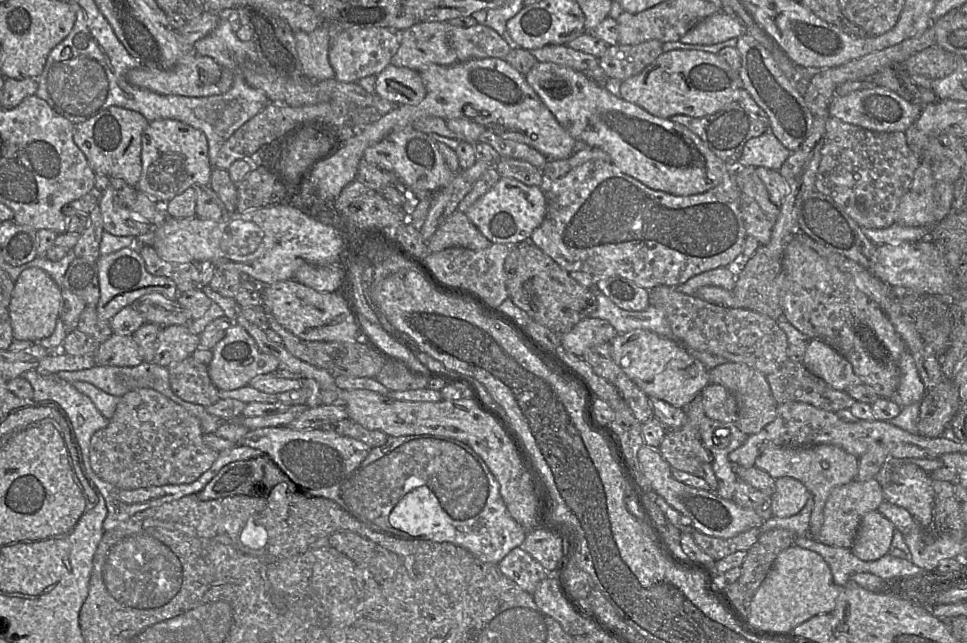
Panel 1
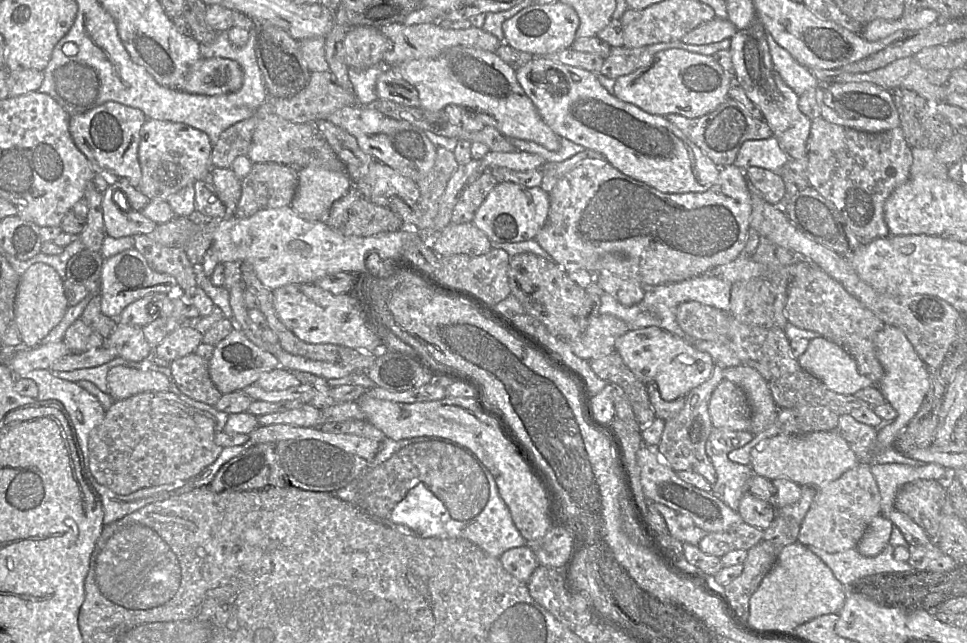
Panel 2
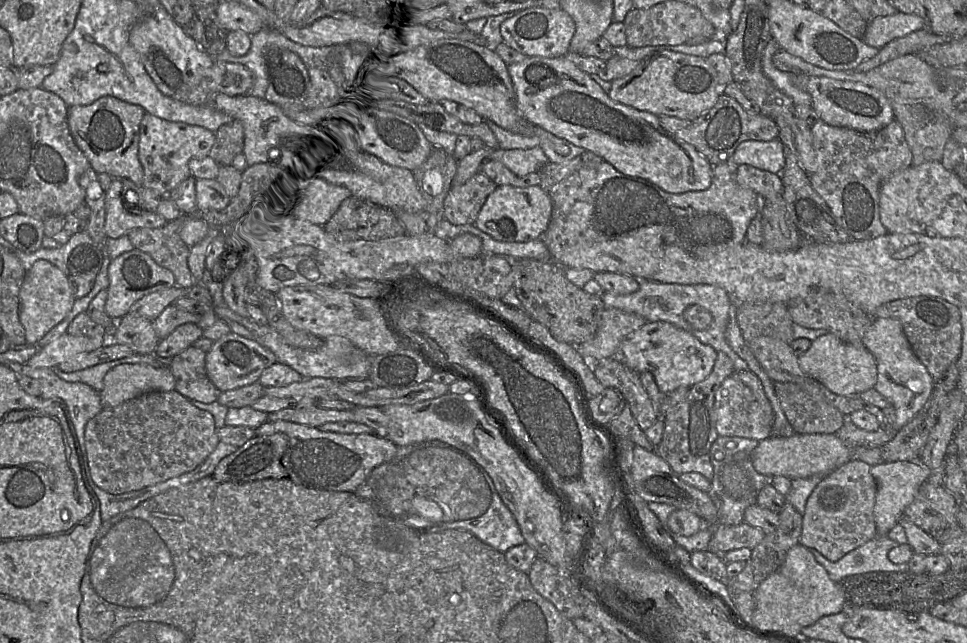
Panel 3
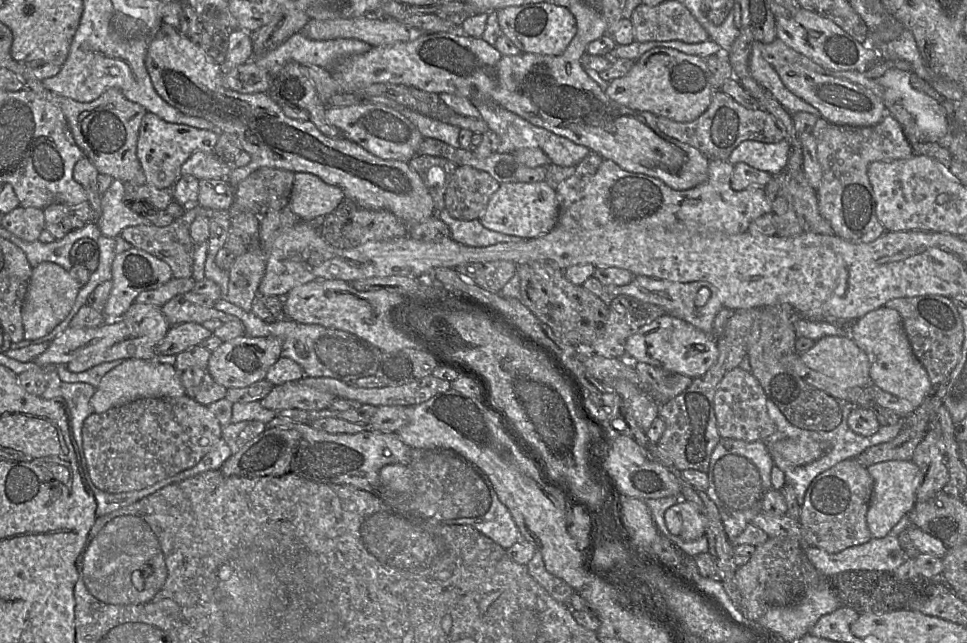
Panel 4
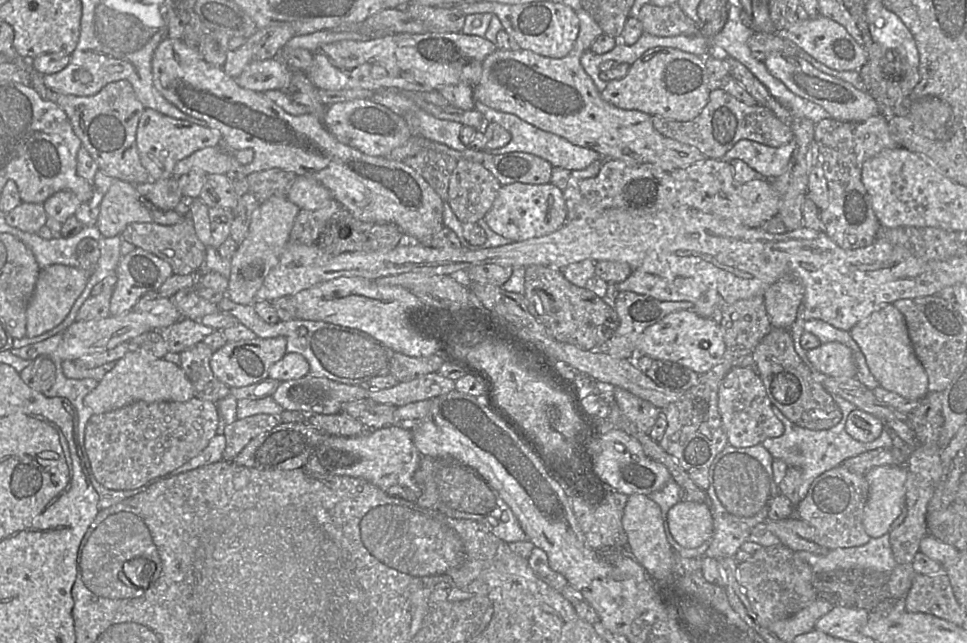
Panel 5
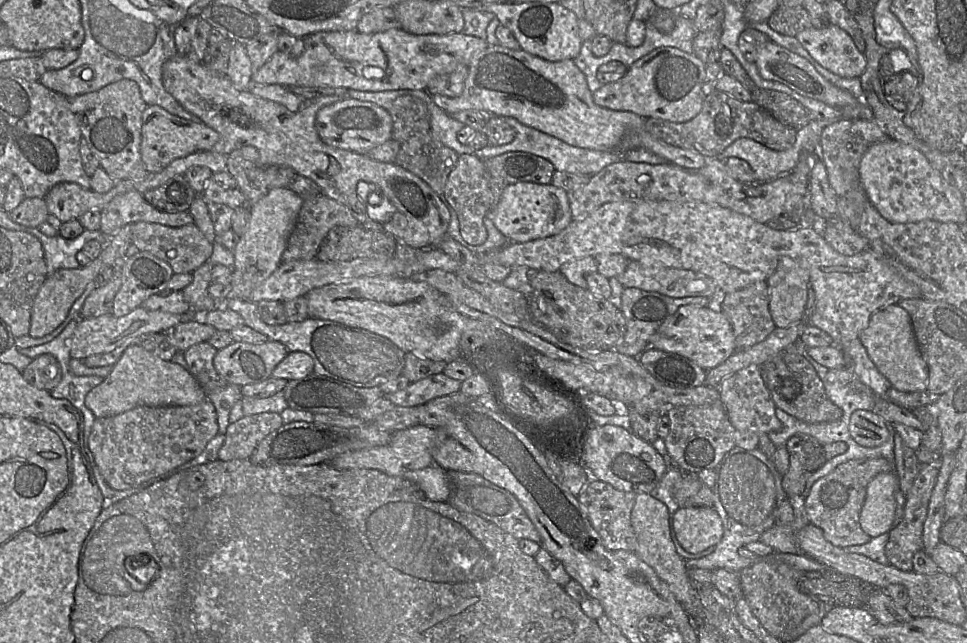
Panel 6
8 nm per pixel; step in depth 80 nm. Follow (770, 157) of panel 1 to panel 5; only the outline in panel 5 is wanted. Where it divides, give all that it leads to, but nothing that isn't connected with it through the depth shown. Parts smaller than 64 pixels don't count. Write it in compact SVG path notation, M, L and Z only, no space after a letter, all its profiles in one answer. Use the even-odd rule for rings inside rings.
M794 138L780 147L770 147L743 139L738 141L721 159L729 163L734 159L742 160L766 180L772 180L786 171L795 148Z

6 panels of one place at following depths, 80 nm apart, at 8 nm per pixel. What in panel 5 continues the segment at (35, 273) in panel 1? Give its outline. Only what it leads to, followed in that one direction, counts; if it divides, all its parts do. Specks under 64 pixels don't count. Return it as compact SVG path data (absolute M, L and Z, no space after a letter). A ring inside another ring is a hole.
M53 264L41 269L26 311L26 336L33 338L59 325L85 289L89 277L90 273L82 269L62 264Z

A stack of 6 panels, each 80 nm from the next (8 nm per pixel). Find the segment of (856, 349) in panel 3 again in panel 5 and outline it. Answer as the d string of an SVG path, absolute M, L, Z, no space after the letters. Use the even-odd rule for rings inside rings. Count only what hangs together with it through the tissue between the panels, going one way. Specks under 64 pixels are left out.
M840 342L823 343L807 351L808 360L822 374L834 378L856 377L852 351Z

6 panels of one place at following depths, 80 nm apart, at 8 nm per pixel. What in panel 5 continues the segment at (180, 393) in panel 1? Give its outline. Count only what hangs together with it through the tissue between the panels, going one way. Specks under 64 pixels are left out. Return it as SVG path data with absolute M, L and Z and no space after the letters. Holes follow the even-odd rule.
M199 342L180 353L180 367L191 381L196 398L217 403L230 394L230 388L213 374L210 367L213 353L204 342Z

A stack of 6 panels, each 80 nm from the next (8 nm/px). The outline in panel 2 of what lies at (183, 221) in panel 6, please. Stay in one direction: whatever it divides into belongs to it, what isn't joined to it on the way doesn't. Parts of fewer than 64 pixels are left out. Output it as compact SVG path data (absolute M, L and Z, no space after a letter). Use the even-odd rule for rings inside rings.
M111 181L102 193L102 210L105 233L113 238L150 234L158 224L144 216L140 211L121 210L114 202L114 192L117 190Z

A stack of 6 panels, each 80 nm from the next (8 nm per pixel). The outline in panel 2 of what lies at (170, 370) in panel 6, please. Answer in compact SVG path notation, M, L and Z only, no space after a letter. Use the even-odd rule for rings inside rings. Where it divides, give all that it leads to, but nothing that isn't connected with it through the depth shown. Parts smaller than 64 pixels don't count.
M117 365L108 371L107 385L109 395L117 401L146 391L167 392L170 389L170 380L154 370Z

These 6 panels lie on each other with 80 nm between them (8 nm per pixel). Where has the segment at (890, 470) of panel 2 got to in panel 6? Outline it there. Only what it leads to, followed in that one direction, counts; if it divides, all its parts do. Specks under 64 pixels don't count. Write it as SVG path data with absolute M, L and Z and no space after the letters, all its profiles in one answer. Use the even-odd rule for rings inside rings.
M894 471L876 475L866 488L866 498L860 512L860 525L871 538L889 533L895 519L895 492L899 480Z

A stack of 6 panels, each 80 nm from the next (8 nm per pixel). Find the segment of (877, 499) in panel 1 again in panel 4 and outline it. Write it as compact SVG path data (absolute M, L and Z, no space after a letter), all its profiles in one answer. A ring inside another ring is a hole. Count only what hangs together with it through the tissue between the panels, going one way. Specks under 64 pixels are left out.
M856 459L844 460L818 475L808 487L801 506L802 546L815 546L834 554L849 547L867 543L872 538L866 516L873 485L874 481L868 469L859 464Z

